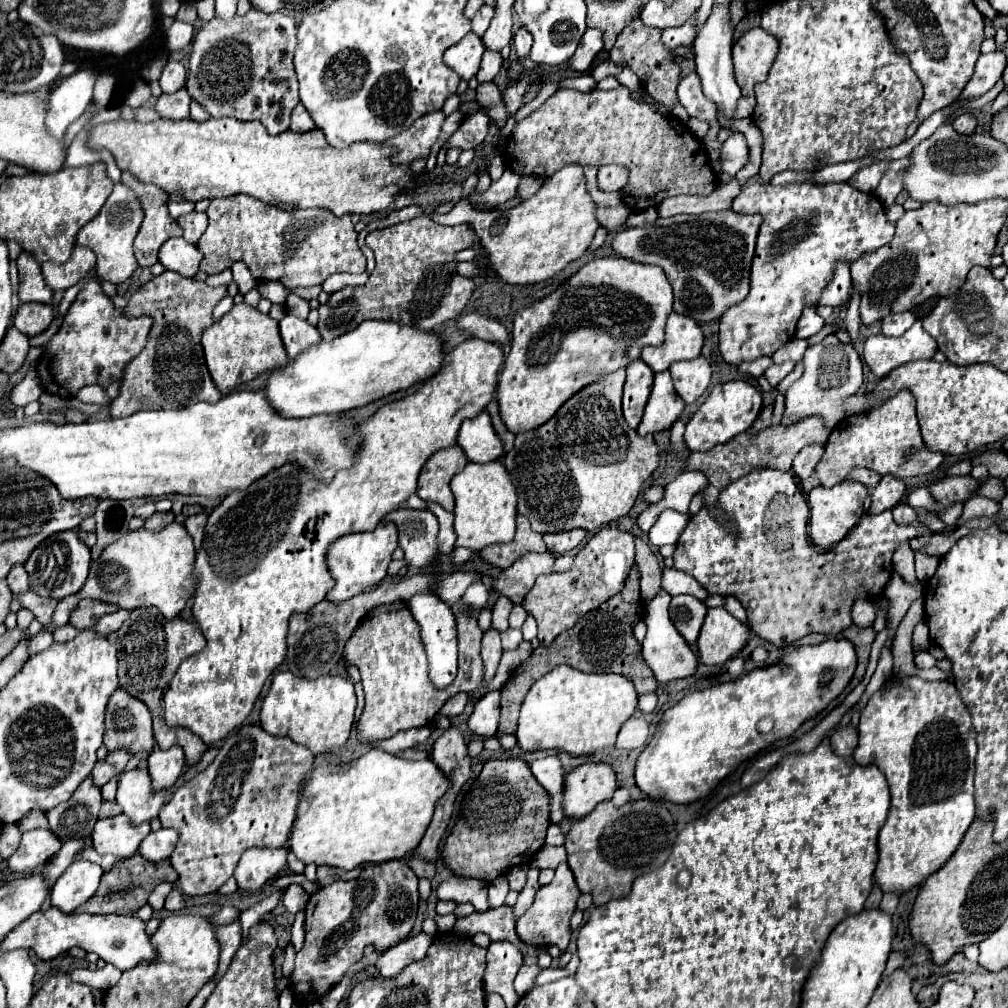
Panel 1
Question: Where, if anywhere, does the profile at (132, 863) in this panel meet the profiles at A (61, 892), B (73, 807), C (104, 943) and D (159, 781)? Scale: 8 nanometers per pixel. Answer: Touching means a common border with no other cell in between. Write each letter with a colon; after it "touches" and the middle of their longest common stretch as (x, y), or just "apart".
A: touches (92, 894)
B: apart
C: touches (103, 914)
D: apart

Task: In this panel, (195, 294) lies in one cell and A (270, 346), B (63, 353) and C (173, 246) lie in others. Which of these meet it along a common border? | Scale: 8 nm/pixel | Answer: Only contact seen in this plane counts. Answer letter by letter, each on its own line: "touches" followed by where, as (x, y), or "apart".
A: touches (205, 361)
B: touches (146, 340)
C: touches (180, 274)

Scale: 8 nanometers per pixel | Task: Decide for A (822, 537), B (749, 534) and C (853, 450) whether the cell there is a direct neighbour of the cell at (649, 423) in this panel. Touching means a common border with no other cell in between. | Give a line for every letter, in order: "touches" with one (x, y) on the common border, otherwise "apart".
A: apart
B: apart
C: apart

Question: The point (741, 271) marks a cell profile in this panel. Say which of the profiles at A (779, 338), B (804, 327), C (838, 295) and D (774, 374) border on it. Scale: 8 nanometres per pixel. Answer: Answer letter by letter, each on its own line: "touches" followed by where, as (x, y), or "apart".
A: touches (752, 257)
B: apart
C: apart
D: apart

